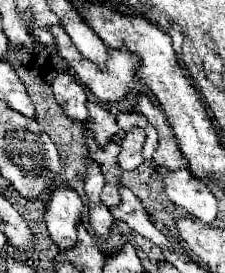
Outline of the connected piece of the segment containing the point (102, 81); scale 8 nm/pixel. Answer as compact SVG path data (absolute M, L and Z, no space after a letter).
M50 26L48 32L50 32L50 34L54 36L54 40L56 40L58 54L60 54L64 60L68 60L68 64L74 68L76 76L92 90L92 94L94 94L98 100L102 100L102 102L118 102L118 100L122 100L122 98L130 92L130 88L136 88L134 66L138 66L138 60L134 60L134 54L130 54L128 50L124 50L124 48L122 48L122 50L108 50L108 60L106 60L106 66L104 66L104 70L102 70L98 64L86 60L86 58L74 48L70 36L64 32L62 26Z

